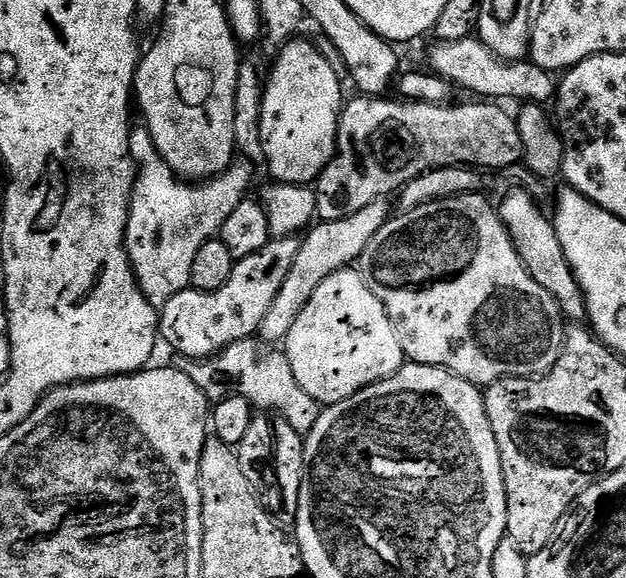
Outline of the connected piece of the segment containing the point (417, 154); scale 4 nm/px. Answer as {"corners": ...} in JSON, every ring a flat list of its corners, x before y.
{"corners":[[356,95,356,98,349,100,347,104,340,110,340,122,338,123,338,135,336,136,336,153,330,159,330,163,322,171,322,175,314,183,316,191,316,216,320,221,337,221,338,219,346,219,350,215,354,215,358,211,362,211,362,207,370,207,370,203,382,201,399,194,406,183,410,183,418,175,422,175,431,169,437,169,443,165,467,165,475,167,480,171,489,171,488,169,508,169,519,166,524,159,524,148,522,147,522,135,516,126,516,117,508,114,506,110,499,109,496,103,476,103,480,105,456,105,457,103,449,103,446,105,431,105,425,101,405,101,403,99,395,99,396,101,388,101,384,97,365,97]]}

